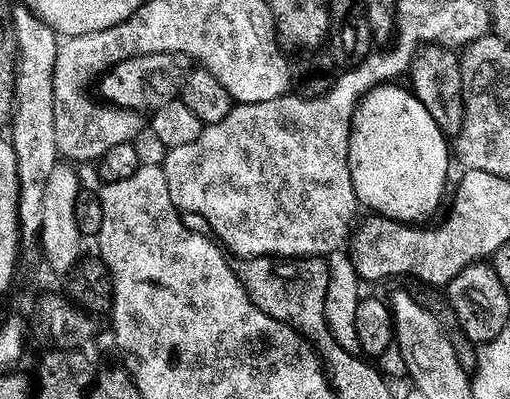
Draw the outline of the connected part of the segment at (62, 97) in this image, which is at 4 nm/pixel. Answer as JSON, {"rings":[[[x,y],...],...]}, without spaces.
{"rings":[[[113,27],[110,31],[66,39],[59,46],[54,66],[54,124],[58,154],[63,160],[75,164],[94,163],[102,160],[110,149],[133,144],[142,135],[142,119],[133,115],[133,110],[103,105],[90,96],[90,86],[93,83],[95,86],[103,75],[114,68],[114,59],[120,59],[114,43],[116,37],[120,37],[120,32]]]}

